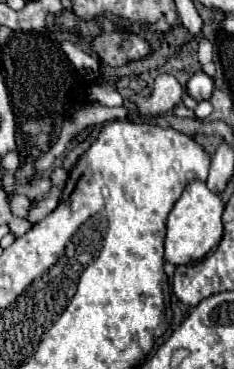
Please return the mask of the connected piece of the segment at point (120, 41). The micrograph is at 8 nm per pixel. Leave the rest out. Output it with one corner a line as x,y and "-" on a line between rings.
103,21
103,33
93,39
91,51
107,65
121,67
133,59
149,55
149,43
135,33
117,33
109,21

